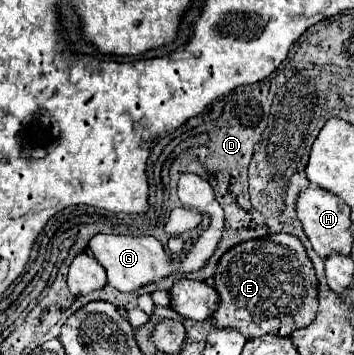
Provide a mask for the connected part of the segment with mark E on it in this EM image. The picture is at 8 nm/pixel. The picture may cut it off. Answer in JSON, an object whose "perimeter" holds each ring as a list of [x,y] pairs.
{"perimeter":[[[273,234],[261,240],[249,240],[231,248],[217,266],[215,288],[221,296],[221,306],[215,312],[217,326],[229,326],[239,330],[245,338],[257,338],[265,334],[291,336],[293,330],[307,328],[317,314],[317,278],[311,260],[297,236]]]}

